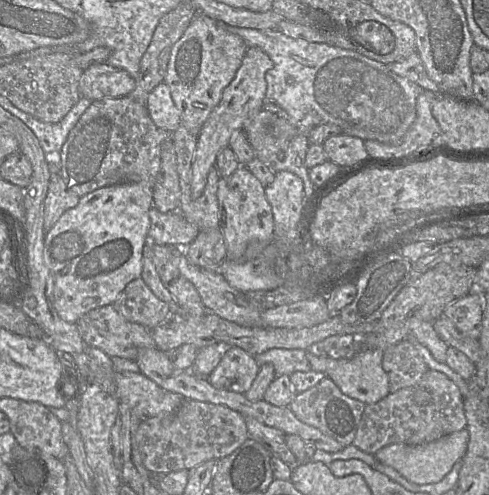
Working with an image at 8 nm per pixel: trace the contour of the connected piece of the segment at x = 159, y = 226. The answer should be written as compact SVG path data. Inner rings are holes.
M155 207L149 210L149 240L160 245L186 248L200 231L179 211L162 213Z

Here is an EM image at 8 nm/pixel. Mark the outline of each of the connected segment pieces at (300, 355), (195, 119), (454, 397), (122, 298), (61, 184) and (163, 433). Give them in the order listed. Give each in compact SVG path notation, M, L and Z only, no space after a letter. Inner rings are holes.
M273 348L254 356L258 366L266 363L274 366L274 377L290 375L294 372L308 372L311 365L306 350Z
M198 12L181 38L172 47L164 82L169 86L172 100L179 110L181 124L191 133L199 134L211 111L220 102L222 92L232 81L241 65L247 45L243 39L225 29L225 24Z
M428 370L413 386L389 393L374 404L366 404L353 445L374 455L391 444L425 444L466 427L463 396L445 374Z
M141 277L127 284L113 306L128 321L148 329L164 323L171 314L169 304L161 301Z
M51 173L48 192L44 200L45 237L61 215L75 207L79 199L80 197L68 188L61 173Z
M185 400L176 410L141 422L136 441L145 468L154 476L190 470L209 460L219 460L238 449L247 439L245 418L225 405Z

